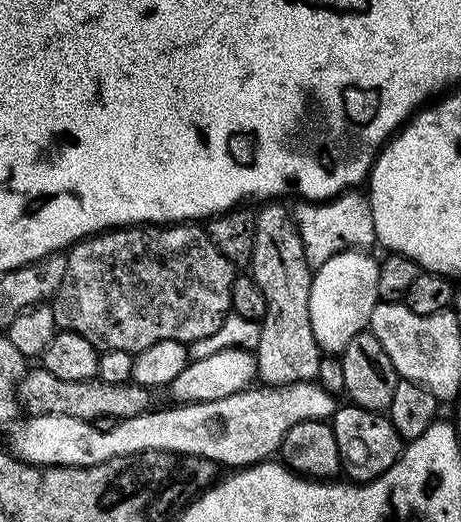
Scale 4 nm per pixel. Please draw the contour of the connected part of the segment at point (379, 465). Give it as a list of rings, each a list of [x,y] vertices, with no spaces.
[[[341,404],[333,414],[331,425],[335,432],[335,444],[339,444],[344,477],[354,483],[370,482],[383,476],[383,472],[387,472],[387,468],[391,468],[391,464],[395,464],[395,460],[401,455],[403,439],[399,432],[395,432],[395,424],[391,424],[388,413]]]

